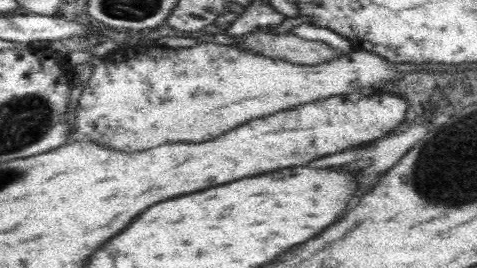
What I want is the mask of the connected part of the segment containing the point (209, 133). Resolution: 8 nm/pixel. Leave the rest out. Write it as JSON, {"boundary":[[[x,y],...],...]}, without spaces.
{"boundary":[[[155,42],[114,46],[110,47],[102,61],[99,66],[94,66],[93,73],[80,94],[75,121],[69,126],[69,142],[89,136],[89,140],[95,138],[93,142],[97,144],[119,148],[123,152],[147,150],[167,142],[211,140],[253,118],[281,112],[305,102],[315,102],[317,98],[321,100],[333,94],[353,94],[353,98],[359,98],[363,94],[369,94],[369,90],[379,82],[387,82],[399,74],[395,70],[395,64],[363,50],[353,50],[349,55],[337,56],[330,62],[316,66],[301,66],[267,58],[234,45],[217,43],[199,43],[192,47],[177,48],[162,47]]]}

